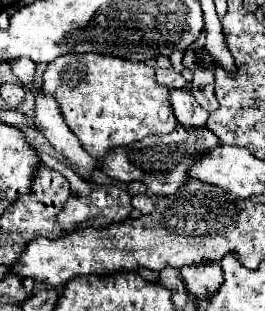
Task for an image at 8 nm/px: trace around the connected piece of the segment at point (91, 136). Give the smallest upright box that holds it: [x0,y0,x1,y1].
[42,53,176,157]

